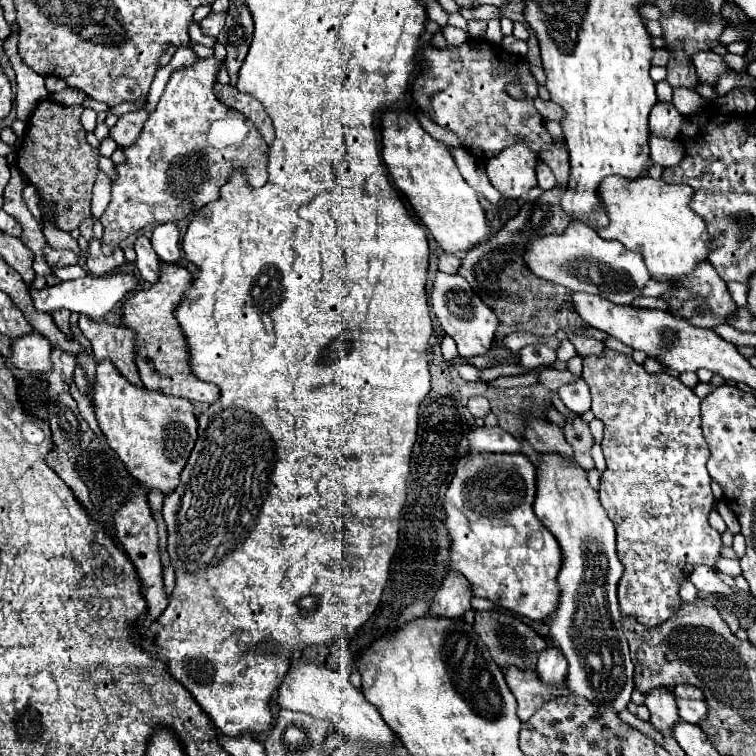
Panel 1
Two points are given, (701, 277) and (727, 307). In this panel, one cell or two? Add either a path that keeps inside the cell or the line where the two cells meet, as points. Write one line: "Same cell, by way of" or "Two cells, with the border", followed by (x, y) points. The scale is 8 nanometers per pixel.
Same cell, by way of (715, 282)

